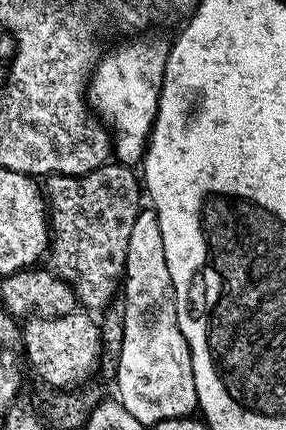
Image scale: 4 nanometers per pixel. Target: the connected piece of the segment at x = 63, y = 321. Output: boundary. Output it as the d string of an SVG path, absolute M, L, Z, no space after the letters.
M77 311L70 315L61 317L42 317L32 315L23 322L22 332L24 343L22 353L28 356L28 361L32 364L32 369L41 377L44 385L52 385L54 388L71 390L81 383L91 382L96 369L96 364L102 361L102 346L100 343L100 327L95 320L91 321L89 314L84 311Z

